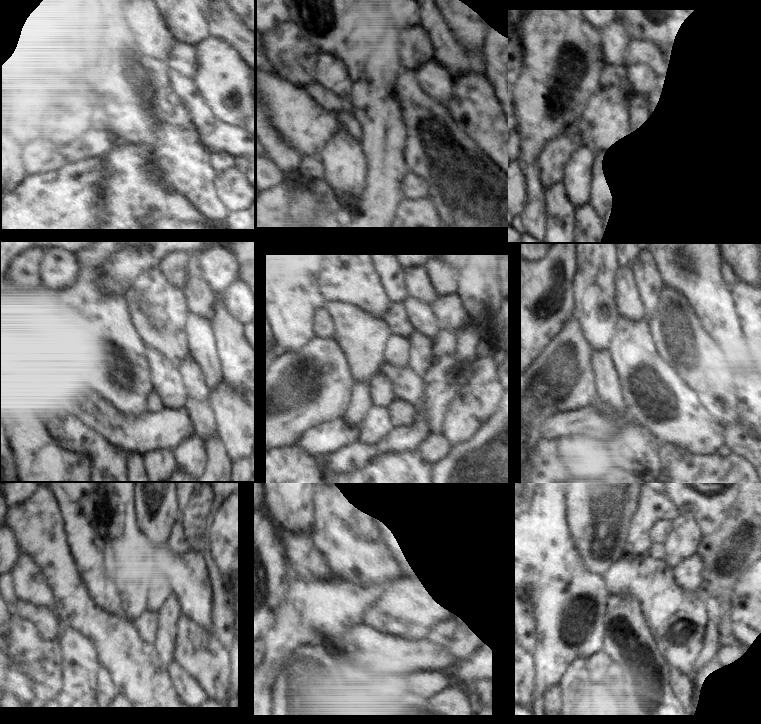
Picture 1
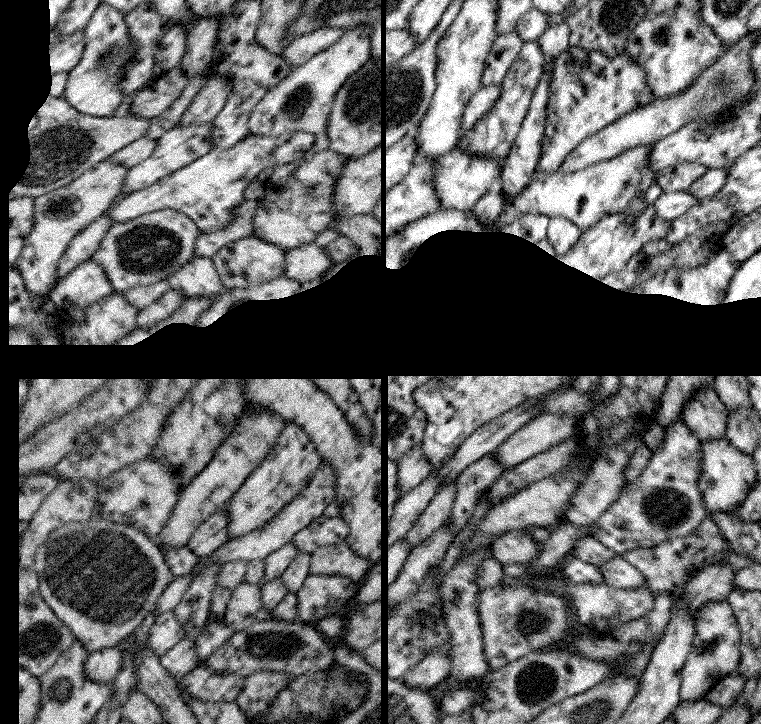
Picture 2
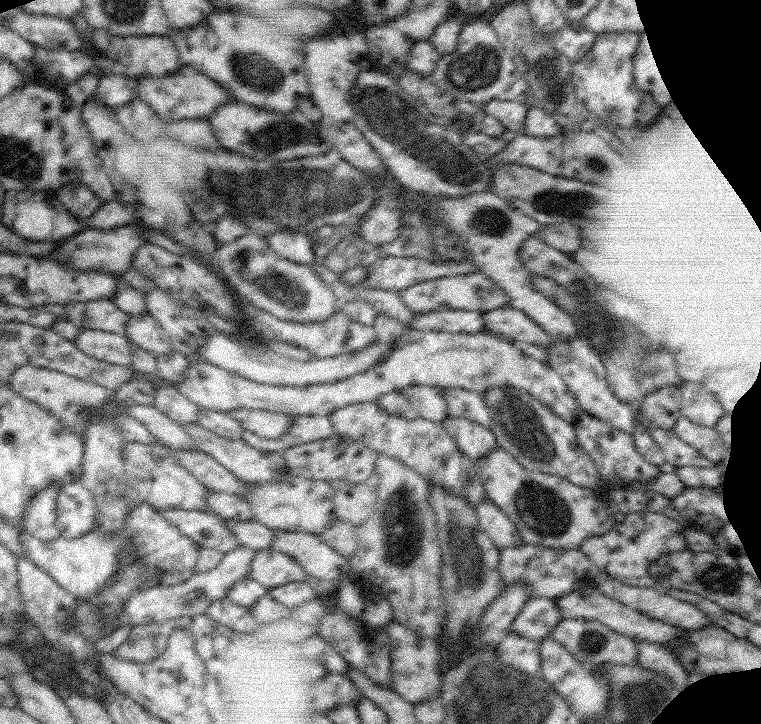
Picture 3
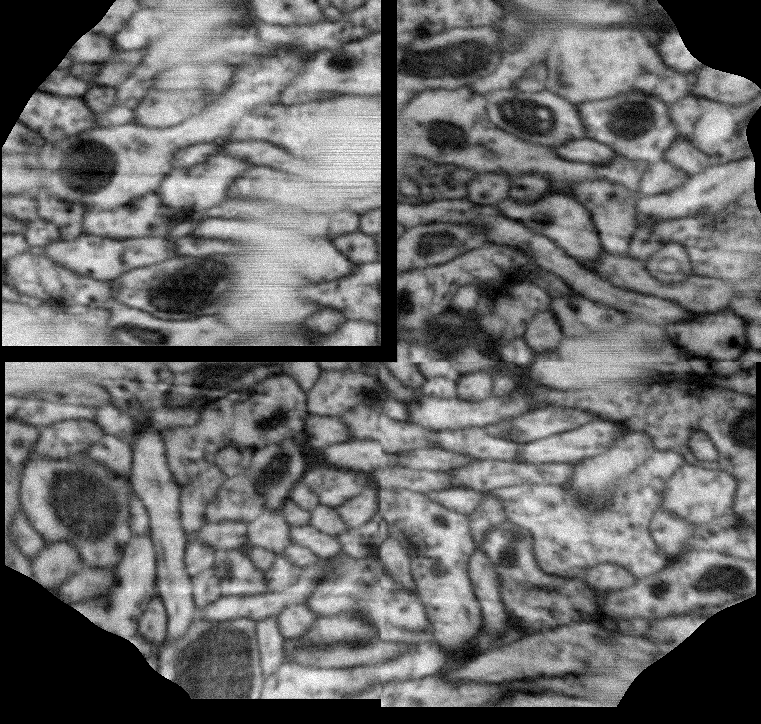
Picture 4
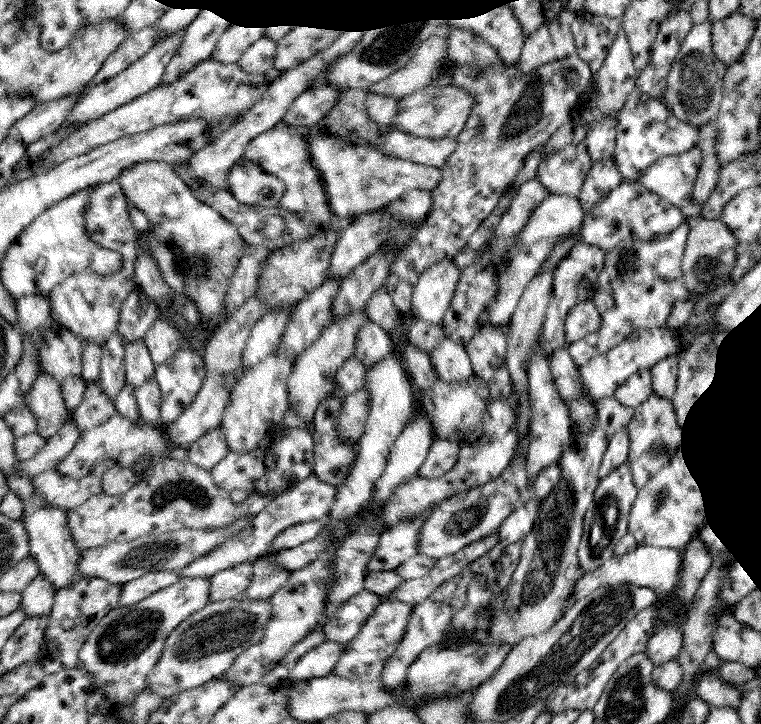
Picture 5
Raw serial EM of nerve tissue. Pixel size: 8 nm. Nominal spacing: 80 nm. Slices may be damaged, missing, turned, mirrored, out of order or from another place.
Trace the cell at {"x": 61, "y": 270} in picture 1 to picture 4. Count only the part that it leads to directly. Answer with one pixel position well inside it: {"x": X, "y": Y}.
{"x": 535, "y": 597}

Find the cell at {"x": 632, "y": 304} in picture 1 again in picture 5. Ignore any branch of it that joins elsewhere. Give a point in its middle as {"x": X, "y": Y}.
{"x": 229, "y": 583}

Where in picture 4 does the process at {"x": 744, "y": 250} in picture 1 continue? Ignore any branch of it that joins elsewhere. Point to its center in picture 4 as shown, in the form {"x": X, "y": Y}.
{"x": 229, "y": 208}

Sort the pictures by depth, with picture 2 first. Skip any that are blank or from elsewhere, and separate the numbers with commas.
2, 4, 5, 3, 1

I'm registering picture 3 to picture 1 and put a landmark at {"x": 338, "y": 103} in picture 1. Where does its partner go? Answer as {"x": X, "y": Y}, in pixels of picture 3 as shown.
{"x": 104, "y": 220}

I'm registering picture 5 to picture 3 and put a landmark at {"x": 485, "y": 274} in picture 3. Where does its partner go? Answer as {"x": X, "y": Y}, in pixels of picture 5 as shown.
{"x": 383, "y": 675}

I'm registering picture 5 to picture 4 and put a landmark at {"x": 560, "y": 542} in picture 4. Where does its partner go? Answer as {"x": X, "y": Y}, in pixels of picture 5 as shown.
{"x": 295, "y": 162}

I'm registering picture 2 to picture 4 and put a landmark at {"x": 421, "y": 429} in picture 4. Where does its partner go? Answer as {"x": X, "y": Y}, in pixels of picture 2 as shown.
{"x": 437, "y": 558}

